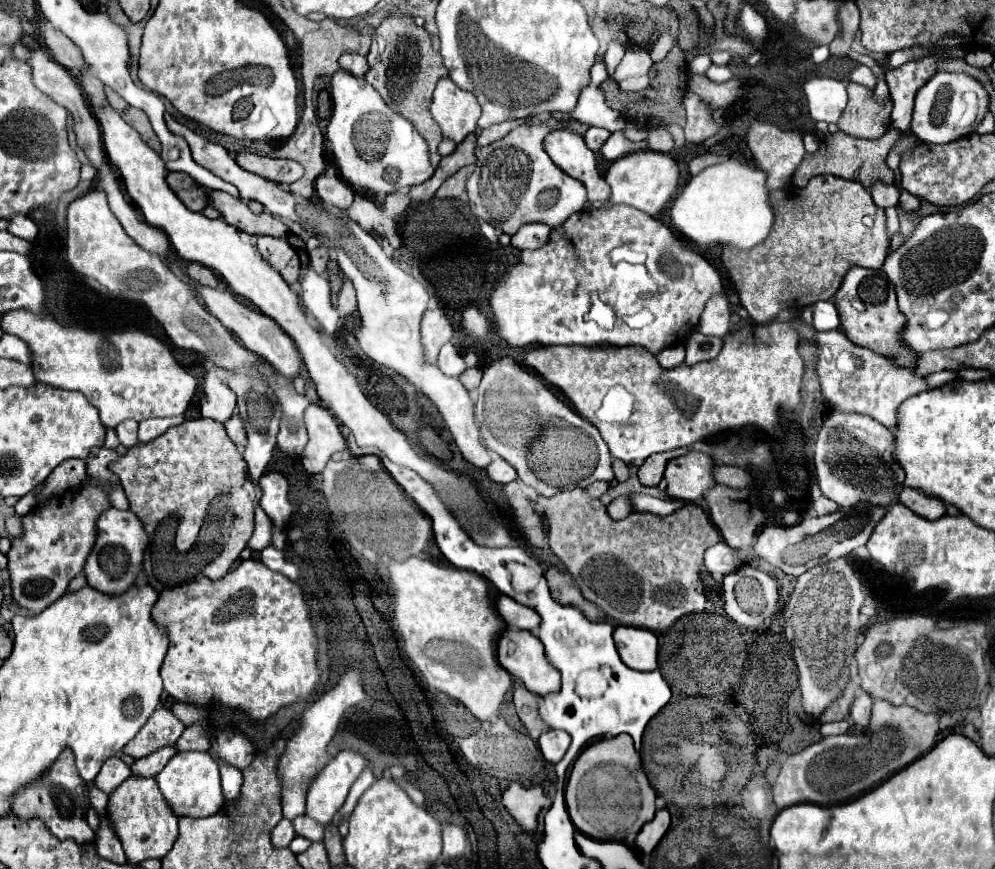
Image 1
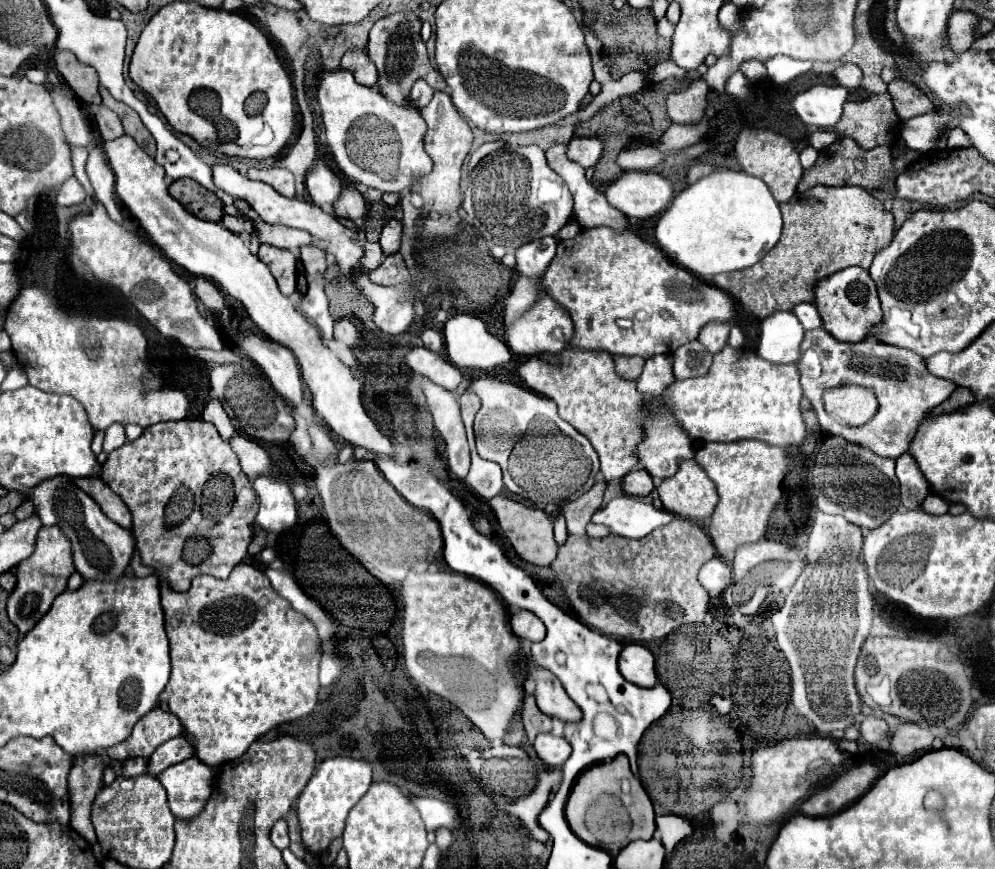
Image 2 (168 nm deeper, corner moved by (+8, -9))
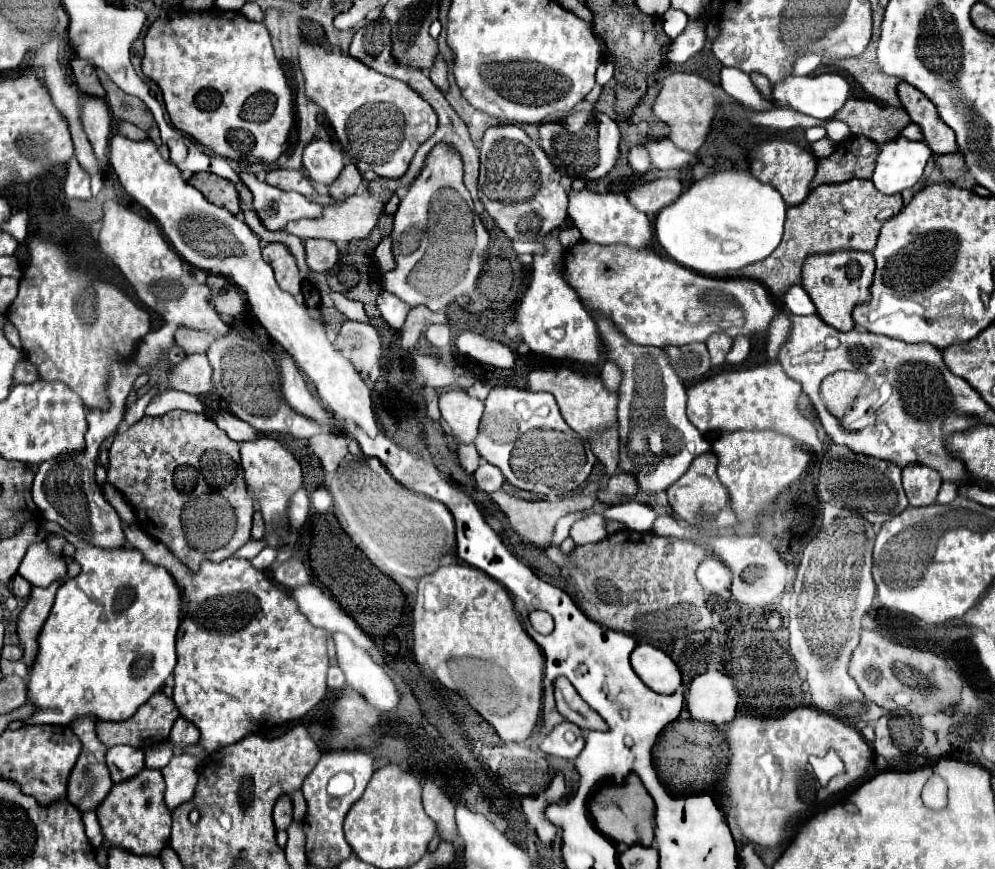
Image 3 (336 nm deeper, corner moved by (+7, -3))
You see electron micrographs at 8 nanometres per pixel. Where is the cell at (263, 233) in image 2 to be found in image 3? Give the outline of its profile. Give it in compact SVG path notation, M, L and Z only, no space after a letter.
M365 188L363 192L357 192L357 194L349 196L347 200L323 206L323 214L319 218L303 218L303 220L289 222L289 226L285 230L289 234L299 236L301 240L307 240L307 238L327 238L327 240L333 240L333 242L361 240L361 238L367 238L371 234L371 230L377 226L379 216L383 214L383 208L385 208L385 204L389 202L391 196L393 194L379 196L379 194L373 194Z

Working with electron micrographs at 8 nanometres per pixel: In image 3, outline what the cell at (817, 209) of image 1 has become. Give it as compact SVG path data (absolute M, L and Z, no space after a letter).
M847 180L843 184L825 184L809 192L805 202L787 208L787 220L785 220L785 234L781 244L773 250L771 256L765 260L747 266L745 270L731 272L727 276L743 276L753 278L761 282L765 288L771 290L775 298L781 298L781 294L801 282L801 266L807 256L819 254L819 252L835 252L843 248L853 250L865 250L871 252L877 244L877 236L881 226L899 214L903 208L901 194L881 194L871 180Z

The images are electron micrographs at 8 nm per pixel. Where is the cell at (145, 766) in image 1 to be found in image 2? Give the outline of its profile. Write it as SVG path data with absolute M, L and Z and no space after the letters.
M184 734L176 736L176 740L168 740L168 744L160 746L148 760L148 768L146 772L150 776L158 776L162 770L166 770L168 766L176 764L176 762L182 762L186 758L194 756L194 750L192 746L188 744L188 740L184 738Z

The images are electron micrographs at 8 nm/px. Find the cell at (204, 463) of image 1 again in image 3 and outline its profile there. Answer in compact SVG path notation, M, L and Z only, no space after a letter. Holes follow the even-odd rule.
M171 410L163 416L143 416L137 424L119 430L109 450L107 482L133 506L137 524L167 544L193 572L199 570L203 554L221 562L251 540L255 506L243 478L239 444L225 438L203 414ZM207 450L215 450L215 474L209 474L209 480L201 474L201 456Z

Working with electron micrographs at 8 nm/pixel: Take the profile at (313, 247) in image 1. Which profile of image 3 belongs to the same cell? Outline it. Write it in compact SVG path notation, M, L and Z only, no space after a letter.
M305 240L307 266L315 272L327 272L335 266L339 250L331 240Z

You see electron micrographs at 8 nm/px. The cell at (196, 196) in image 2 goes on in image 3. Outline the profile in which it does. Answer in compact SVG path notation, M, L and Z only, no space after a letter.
M199 172L189 182L197 190L201 190L205 194L205 198L209 198L211 202L217 202L219 206L225 206L231 214L241 212L239 194L237 194L233 182L229 182L225 178L219 178L217 174L211 174L211 172Z

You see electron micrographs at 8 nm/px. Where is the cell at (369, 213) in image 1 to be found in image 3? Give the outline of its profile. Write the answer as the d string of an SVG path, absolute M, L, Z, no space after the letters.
M347 162L345 168L341 170L341 174L337 176L337 182L333 182L333 186L329 186L329 194L333 200L345 200L351 194L355 194L363 184L363 176L357 170L357 166L353 162Z

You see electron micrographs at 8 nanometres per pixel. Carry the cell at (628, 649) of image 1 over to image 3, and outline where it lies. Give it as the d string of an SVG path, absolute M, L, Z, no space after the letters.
M639 644L631 654L631 664L637 676L659 694L675 694L683 684L679 666L651 644Z

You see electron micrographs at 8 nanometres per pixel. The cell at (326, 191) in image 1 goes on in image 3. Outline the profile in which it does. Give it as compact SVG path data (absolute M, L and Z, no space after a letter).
M313 138L303 150L303 168L315 184L329 186L343 170L343 152L329 138Z

